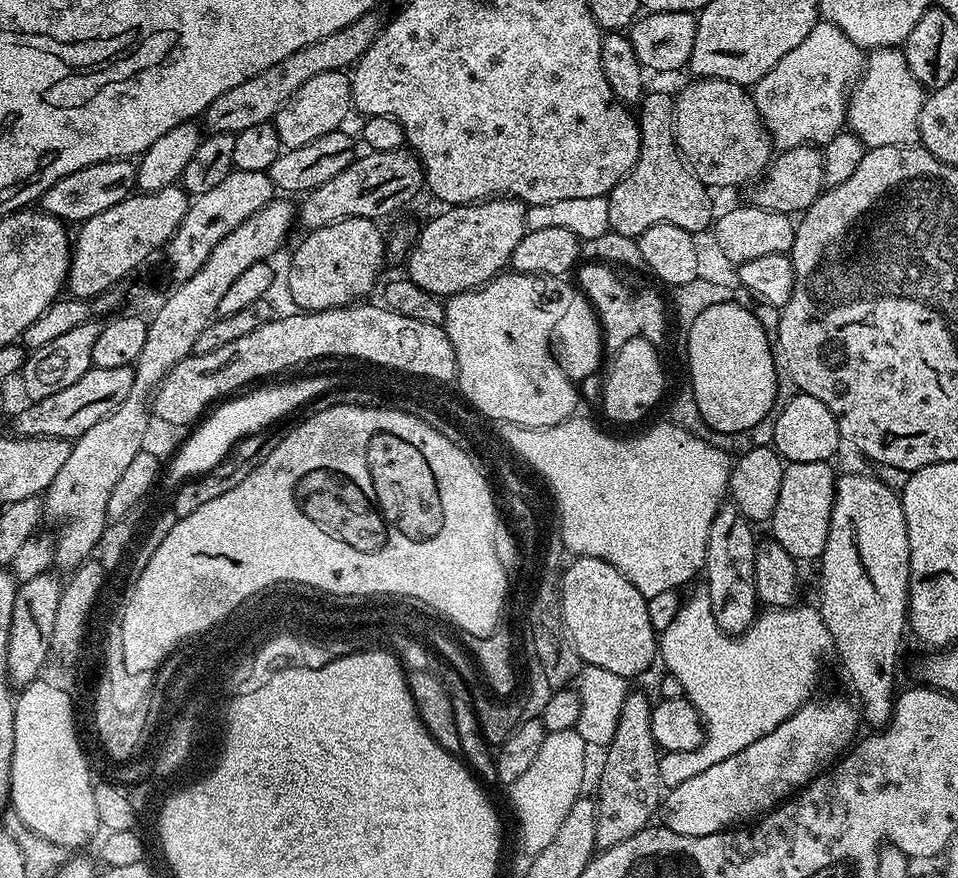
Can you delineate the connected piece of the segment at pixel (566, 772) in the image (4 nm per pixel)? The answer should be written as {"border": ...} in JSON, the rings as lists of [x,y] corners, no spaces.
{"border":[[[585,665],[576,682],[576,691],[579,696],[580,712],[579,720],[575,727],[549,732],[548,737],[542,742],[542,750],[538,750],[538,758],[534,758],[533,764],[522,773],[522,778],[510,786],[512,792],[512,808],[516,811],[516,820],[520,823],[520,840],[528,854],[535,854],[546,850],[547,844],[558,834],[558,826],[566,818],[570,806],[574,806],[576,797],[581,795],[580,783],[584,780],[584,741],[600,748],[607,747],[613,740],[614,731],[617,730],[618,717],[621,714],[622,704],[628,693],[627,679],[610,670],[602,670],[601,667]]]}

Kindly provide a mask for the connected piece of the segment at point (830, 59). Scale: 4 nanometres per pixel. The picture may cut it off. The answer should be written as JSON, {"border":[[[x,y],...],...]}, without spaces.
{"border":[[[821,19],[814,26],[814,30],[810,30],[810,34],[806,34],[806,38],[802,38],[802,42],[794,46],[794,50],[790,50],[790,54],[786,54],[782,62],[778,62],[778,66],[774,66],[774,70],[770,70],[770,74],[762,74],[762,78],[758,78],[758,82],[751,85],[754,106],[758,106],[758,114],[773,145],[780,150],[797,148],[803,144],[823,146],[845,131],[846,93],[850,86],[855,85],[865,68],[866,56],[862,49],[850,42],[850,38],[846,38],[846,34],[838,30],[838,26]]]}

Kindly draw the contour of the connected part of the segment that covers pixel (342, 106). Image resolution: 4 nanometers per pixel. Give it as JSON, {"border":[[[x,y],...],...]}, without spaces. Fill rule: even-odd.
{"border":[[[347,71],[327,72],[326,74],[314,74],[314,78],[303,84],[278,110],[274,121],[278,130],[278,138],[285,149],[306,146],[326,134],[337,131],[340,124],[347,118],[352,107],[352,82]]]}

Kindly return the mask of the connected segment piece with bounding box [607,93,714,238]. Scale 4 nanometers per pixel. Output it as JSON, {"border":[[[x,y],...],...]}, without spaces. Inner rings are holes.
{"border":[[[643,93],[638,103],[640,153],[634,166],[608,193],[610,229],[639,238],[650,226],[669,224],[698,233],[713,223],[709,189],[692,173],[676,144],[674,97],[670,94]]]}

